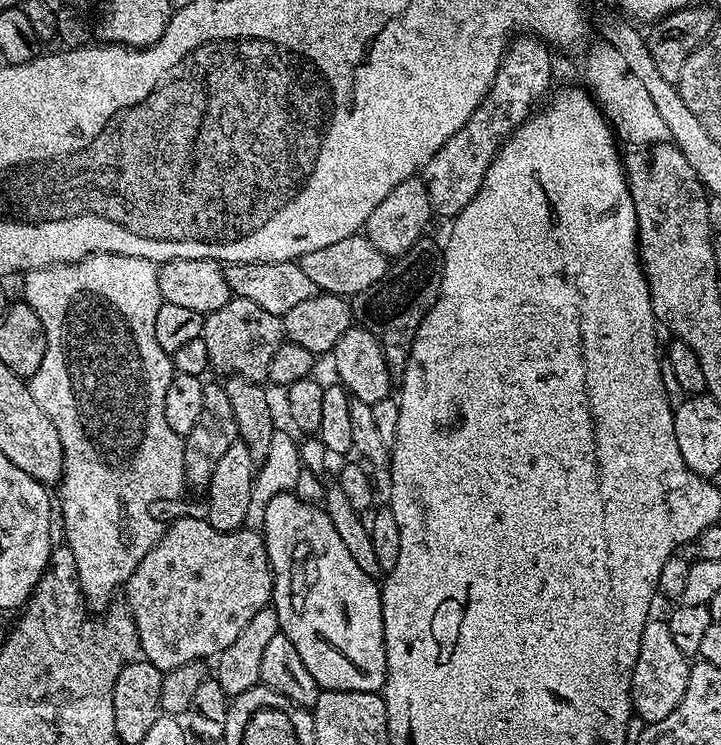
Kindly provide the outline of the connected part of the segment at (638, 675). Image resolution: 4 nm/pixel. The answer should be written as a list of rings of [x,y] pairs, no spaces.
[[[649,619],[642,630],[642,642],[632,671],[632,707],[635,715],[642,717],[645,725],[662,722],[662,718],[666,718],[666,714],[670,714],[670,710],[682,702],[682,694],[686,694],[688,685],[689,667],[689,657],[678,650],[667,619]]]

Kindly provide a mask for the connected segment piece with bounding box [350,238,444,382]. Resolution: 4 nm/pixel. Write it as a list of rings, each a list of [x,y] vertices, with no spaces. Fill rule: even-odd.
[[[421,238],[418,242],[414,242],[414,246],[410,246],[410,250],[406,250],[389,263],[388,272],[383,278],[374,282],[374,286],[366,286],[366,290],[362,290],[350,300],[355,323],[361,328],[370,330],[370,334],[374,334],[380,339],[388,372],[396,382],[403,380],[406,374],[406,366],[410,362],[410,350],[414,346],[418,326],[422,326],[422,318],[426,318],[426,314],[434,306],[442,286],[444,254],[439,243],[436,245],[434,241],[428,239]]]

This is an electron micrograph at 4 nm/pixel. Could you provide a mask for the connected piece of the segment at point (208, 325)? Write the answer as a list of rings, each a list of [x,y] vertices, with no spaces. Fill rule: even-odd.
[[[233,296],[226,306],[205,315],[202,338],[214,372],[224,372],[226,376],[239,375],[257,382],[267,379],[270,361],[278,346],[286,340],[281,317],[270,314],[270,310],[262,310],[262,306],[241,296]]]

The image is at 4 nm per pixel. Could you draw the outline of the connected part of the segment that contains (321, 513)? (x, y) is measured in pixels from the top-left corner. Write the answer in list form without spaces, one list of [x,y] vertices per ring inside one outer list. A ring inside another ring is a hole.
[[[292,492],[278,494],[266,506],[262,535],[272,567],[271,607],[278,614],[280,631],[297,648],[314,682],[325,692],[380,692],[388,680],[381,585],[354,562],[323,507],[303,504]]]

